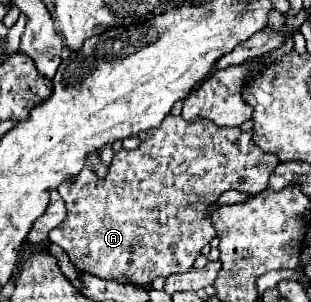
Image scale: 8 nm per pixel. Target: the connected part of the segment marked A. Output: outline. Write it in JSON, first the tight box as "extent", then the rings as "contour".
{"extent":[50,114,278,286],"contour":[[[168,114],[160,128],[140,132],[140,148],[114,154],[104,180],[98,178],[94,171],[99,164],[99,151],[91,152],[82,172],[74,180],[64,180],[58,186],[68,214],[64,222],[50,232],[50,242],[64,248],[70,262],[80,272],[90,272],[98,278],[118,280],[122,284],[146,286],[158,276],[166,278],[176,272],[188,272],[200,256],[200,250],[216,236],[210,220],[206,218],[206,208],[216,202],[222,192],[232,188],[260,194],[266,188],[268,176],[276,168],[278,158],[264,154],[252,142],[250,132],[216,126],[204,118],[186,122],[182,116]]]}

